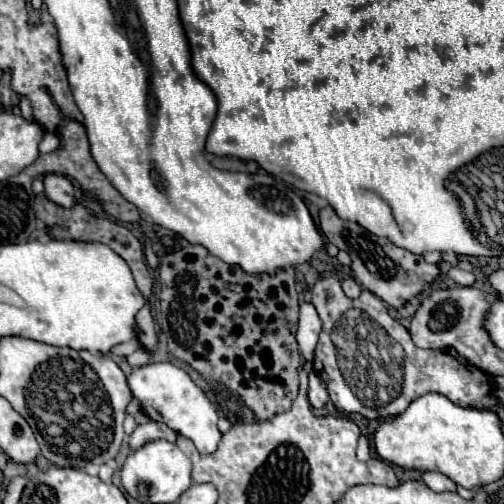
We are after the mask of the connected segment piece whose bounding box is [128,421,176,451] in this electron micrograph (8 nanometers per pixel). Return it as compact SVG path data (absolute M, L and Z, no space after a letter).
M148 421L148 423L138 425L134 429L134 433L128 437L128 447L134 451L134 449L142 447L144 443L150 443L150 441L156 441L156 439L166 439L170 443L176 443L176 433L166 423Z

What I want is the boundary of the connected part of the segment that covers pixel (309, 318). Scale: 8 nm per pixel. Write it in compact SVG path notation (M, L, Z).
M302 301L300 303L300 321L298 321L298 331L296 331L296 341L300 345L300 353L304 355L306 361L312 361L312 357L314 357L320 329L322 329L322 323L320 323L320 317L318 317L314 305L308 301Z

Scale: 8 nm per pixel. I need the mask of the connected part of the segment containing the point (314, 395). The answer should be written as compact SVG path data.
M310 373L310 387L308 387L308 401L310 401L310 405L316 407L316 409L322 409L328 399L330 399L328 397L328 389L322 383L322 379L316 373Z

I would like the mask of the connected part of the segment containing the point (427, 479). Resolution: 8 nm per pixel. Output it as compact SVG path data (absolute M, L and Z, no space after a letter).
M424 471L420 475L420 481L424 481L426 487L430 487L436 493L444 493L444 491L456 491L456 487L452 483L448 483L448 477L432 477L430 471Z

